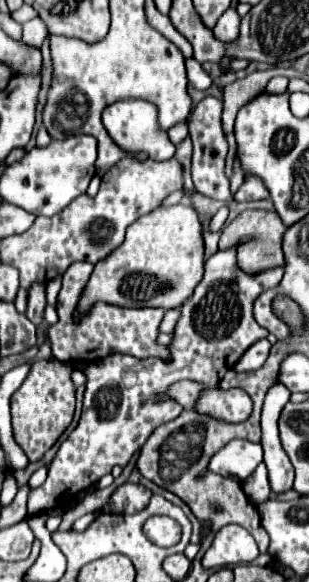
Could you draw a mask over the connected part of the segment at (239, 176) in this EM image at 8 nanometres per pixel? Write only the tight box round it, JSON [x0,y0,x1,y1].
[230,154,246,194]

